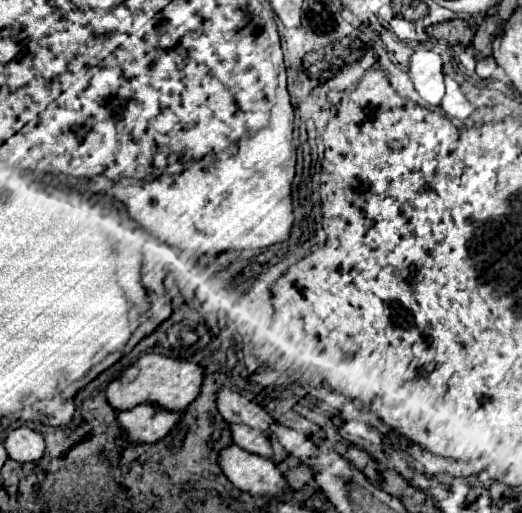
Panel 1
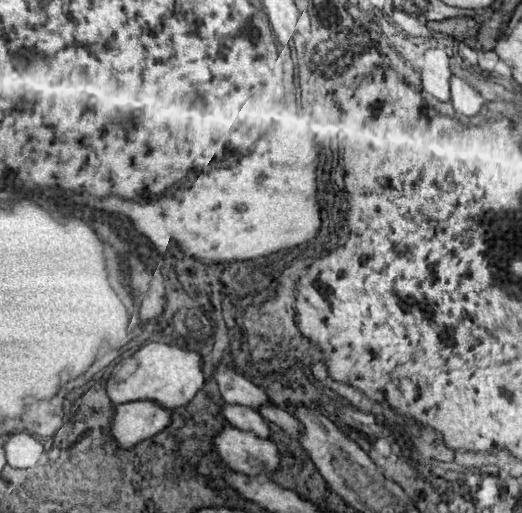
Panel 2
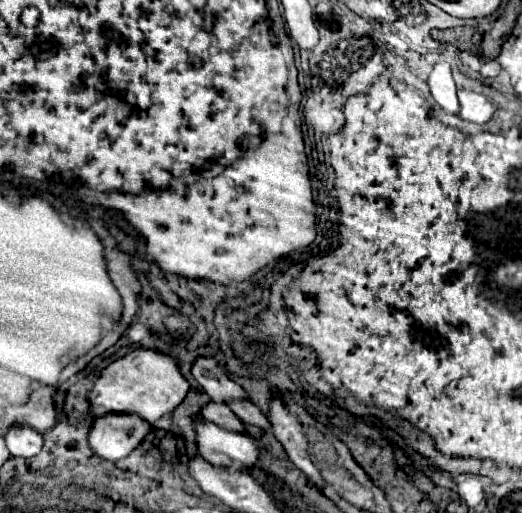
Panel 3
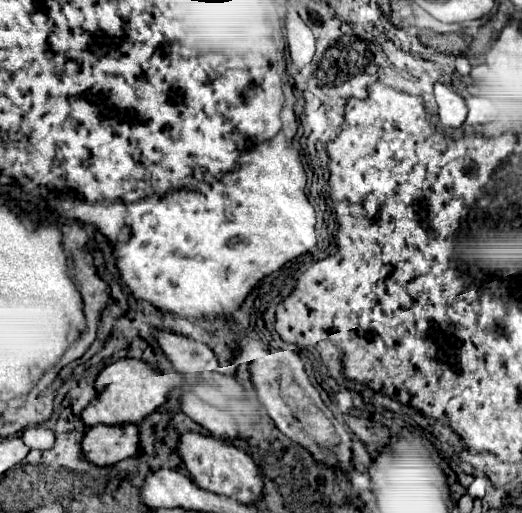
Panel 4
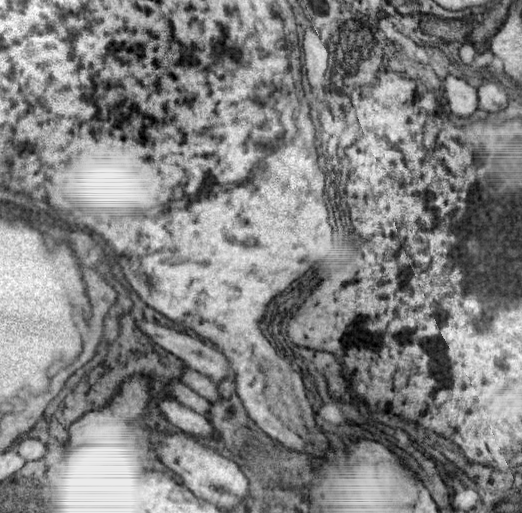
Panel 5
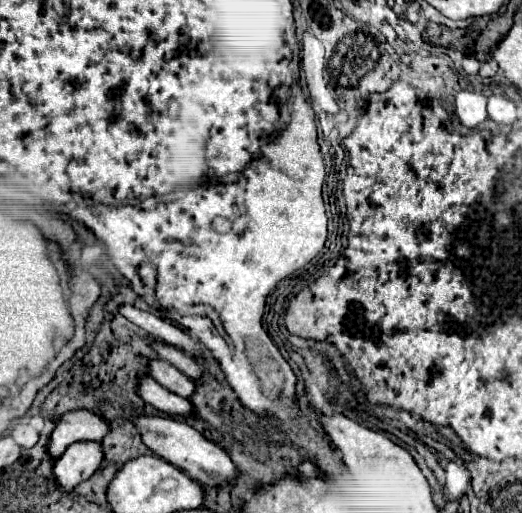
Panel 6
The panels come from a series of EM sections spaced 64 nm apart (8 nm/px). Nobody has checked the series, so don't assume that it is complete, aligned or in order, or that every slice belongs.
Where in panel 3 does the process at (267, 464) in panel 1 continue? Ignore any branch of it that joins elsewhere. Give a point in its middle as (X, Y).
(217, 446)

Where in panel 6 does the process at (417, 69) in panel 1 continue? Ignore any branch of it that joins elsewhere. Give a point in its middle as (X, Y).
(472, 108)

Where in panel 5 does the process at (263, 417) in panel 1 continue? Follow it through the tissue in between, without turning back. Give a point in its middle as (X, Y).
(198, 357)

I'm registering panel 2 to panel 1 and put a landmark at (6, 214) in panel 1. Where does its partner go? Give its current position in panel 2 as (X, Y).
(2, 220)

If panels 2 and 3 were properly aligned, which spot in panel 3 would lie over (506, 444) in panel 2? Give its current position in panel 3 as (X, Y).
(493, 450)

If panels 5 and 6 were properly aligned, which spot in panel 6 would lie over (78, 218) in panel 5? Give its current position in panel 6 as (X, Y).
(74, 208)

